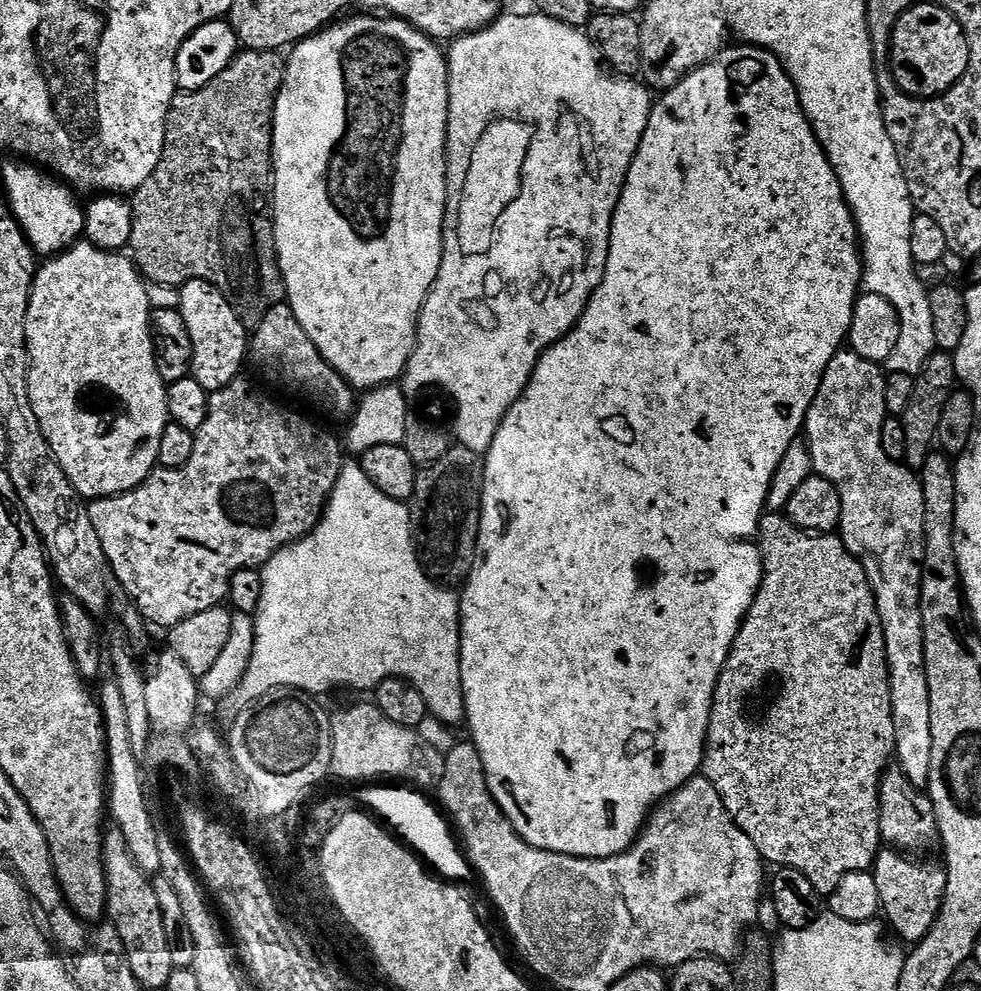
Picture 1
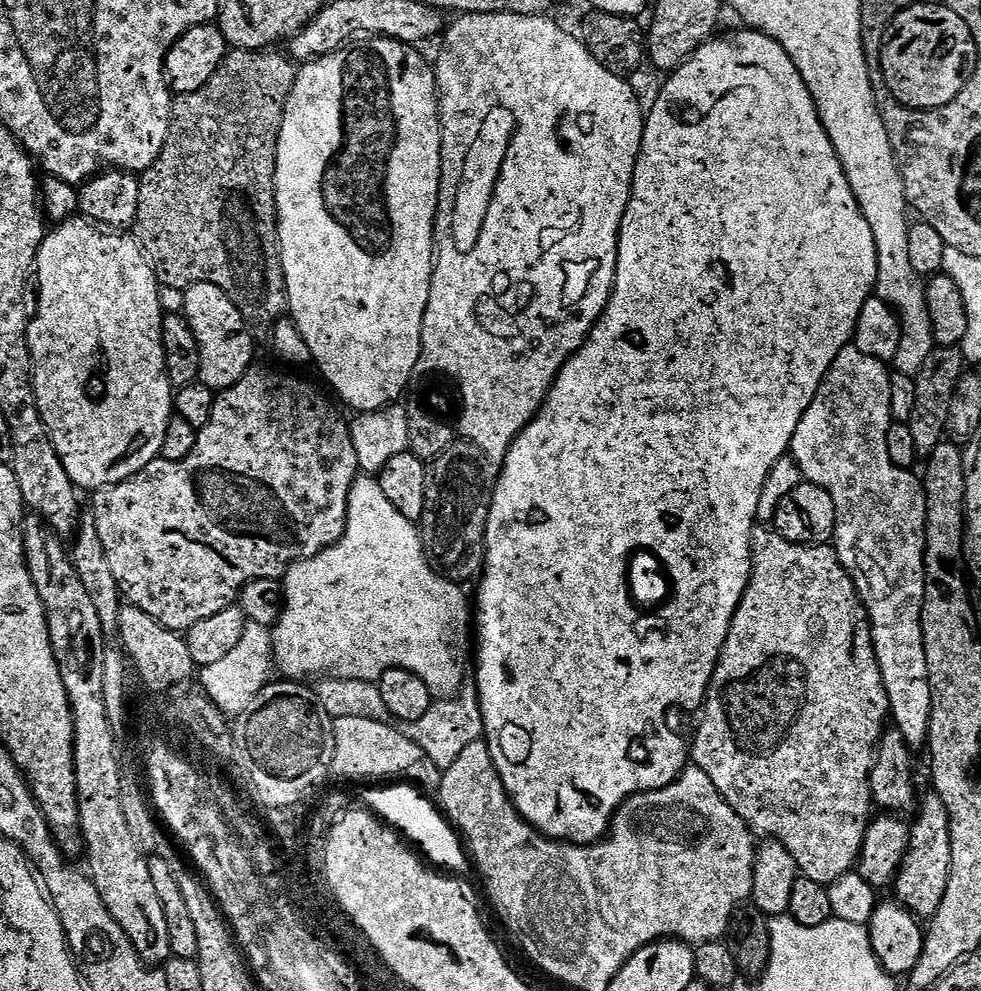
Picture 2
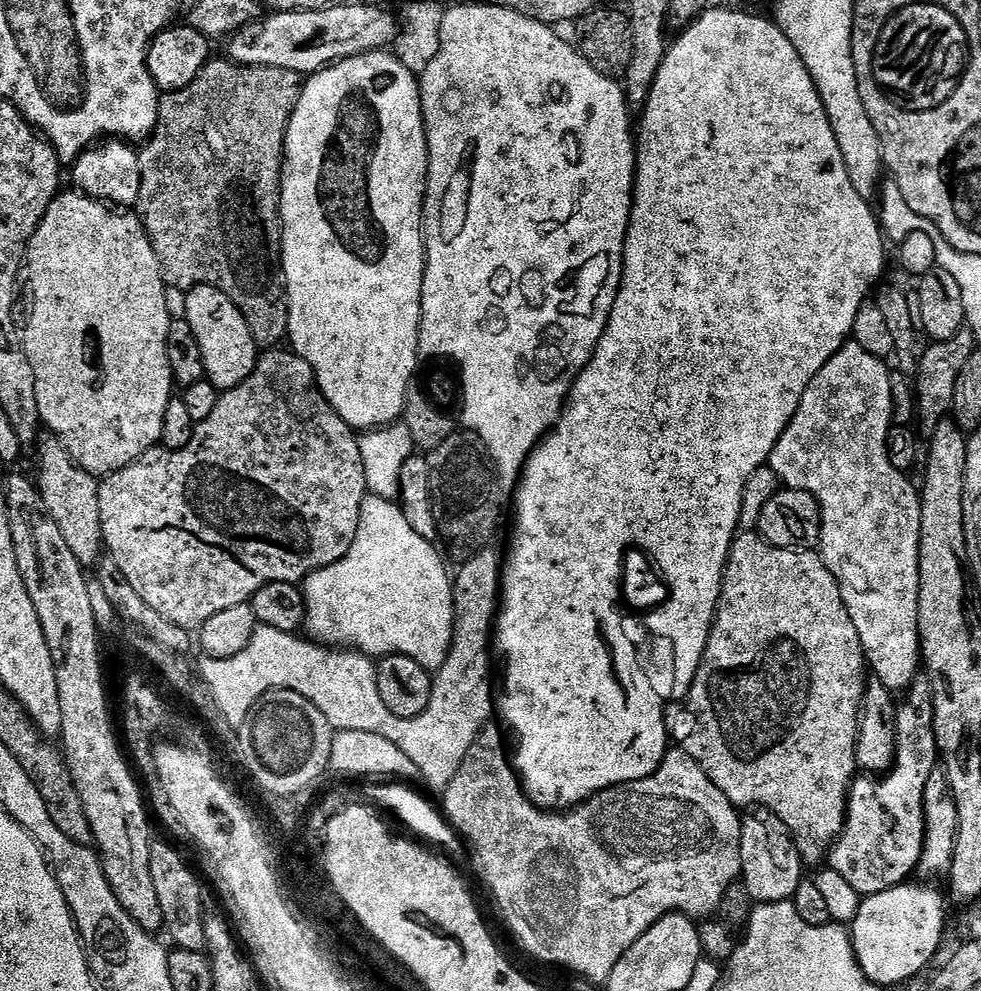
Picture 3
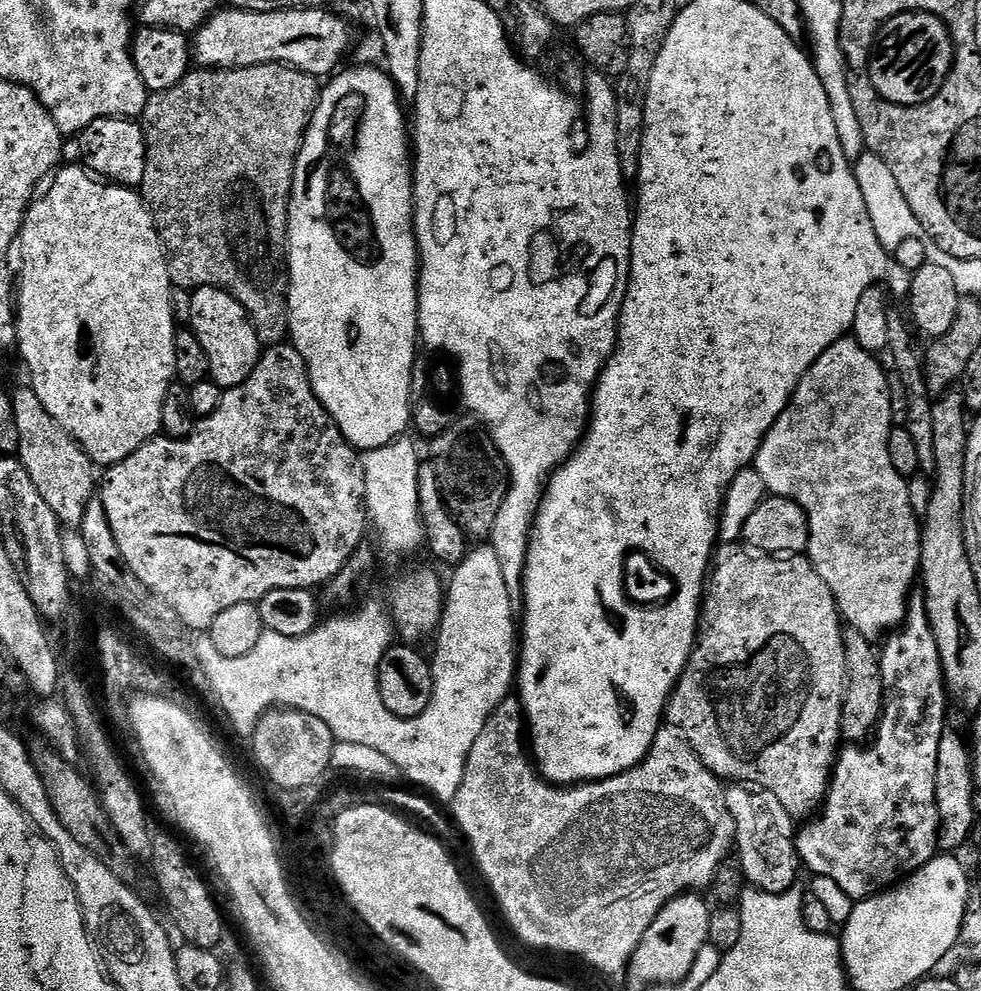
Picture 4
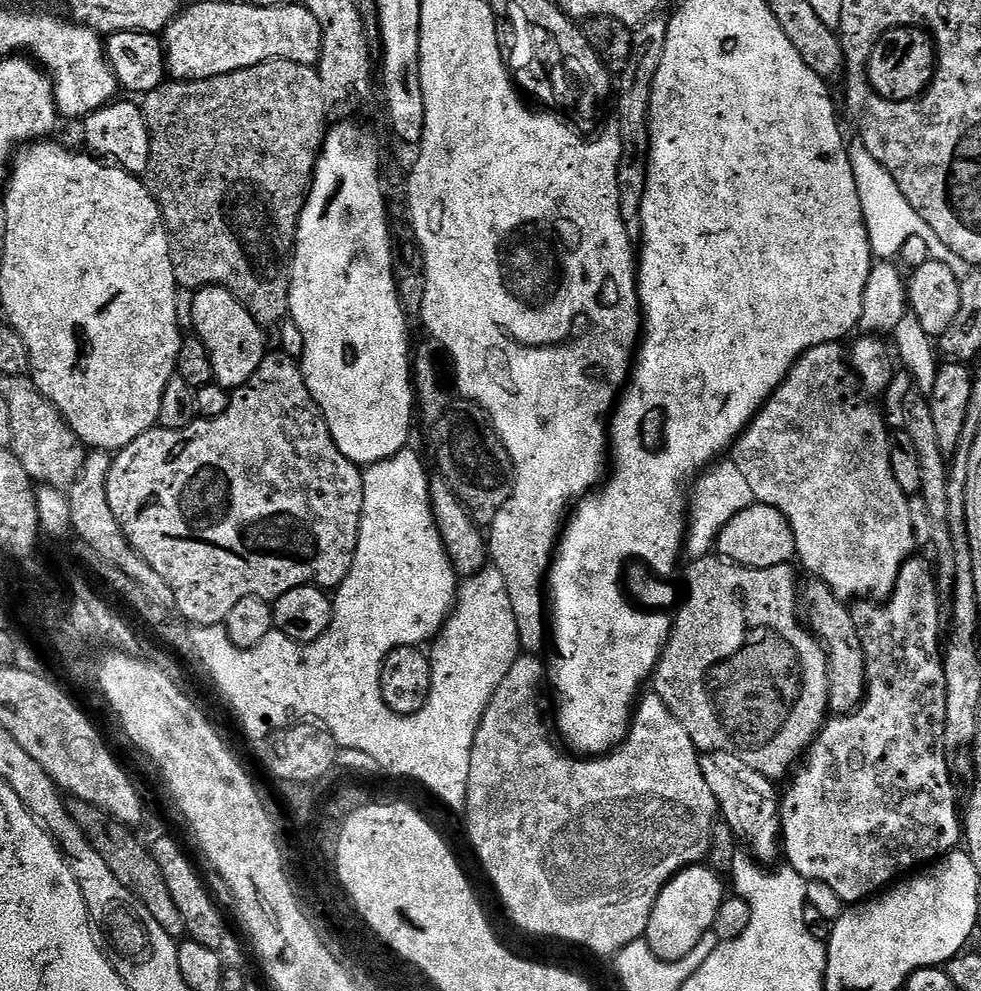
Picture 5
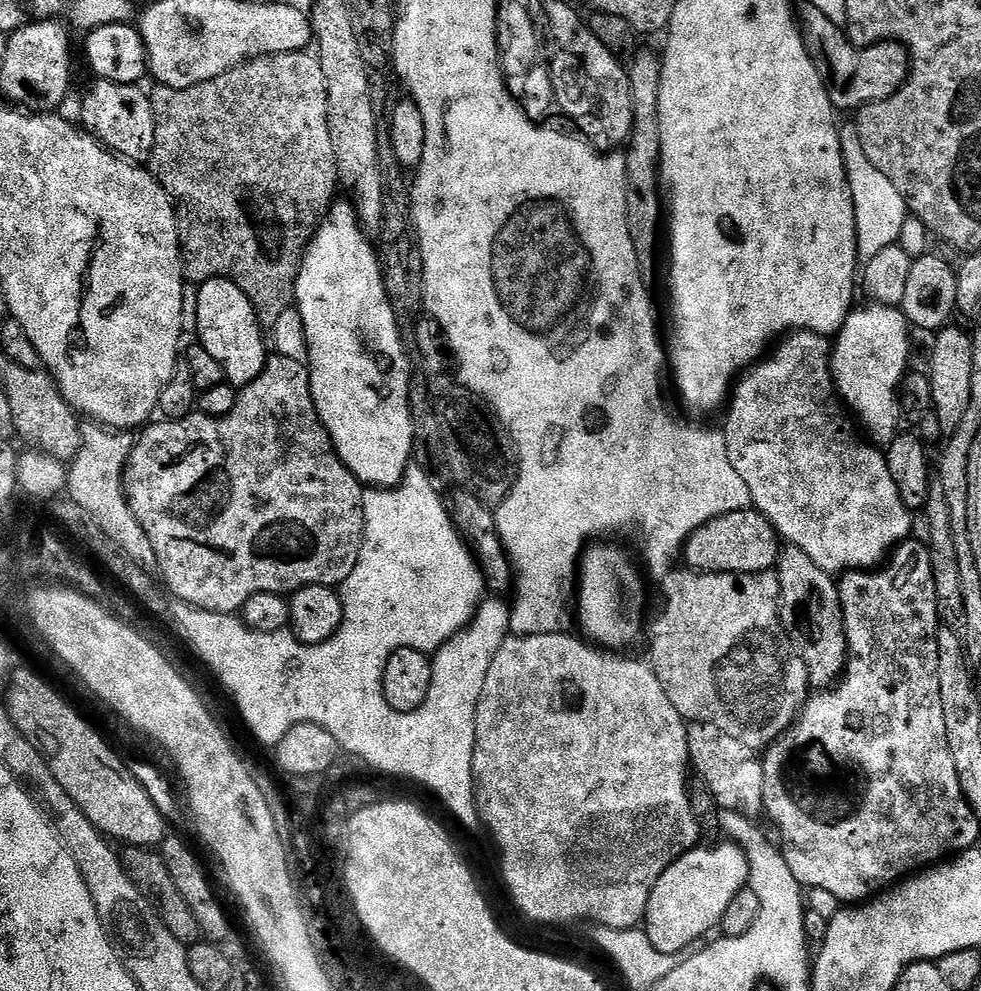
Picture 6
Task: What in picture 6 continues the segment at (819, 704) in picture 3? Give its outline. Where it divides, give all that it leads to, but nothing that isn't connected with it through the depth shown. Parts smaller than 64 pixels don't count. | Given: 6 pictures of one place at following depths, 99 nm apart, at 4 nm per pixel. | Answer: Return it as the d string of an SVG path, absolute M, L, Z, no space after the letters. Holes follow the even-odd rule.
M669 570L663 573L660 592L664 595L664 605L652 624L652 669L658 674L658 682L662 682L662 690L666 690L666 698L674 702L674 710L685 722L712 723L720 731L740 739L746 746L755 750L767 749L768 745L796 723L796 717L804 709L804 704L810 695L810 681L808 671L802 662L800 653L795 651L784 635L784 628L780 625L780 579L775 571L759 572L758 574L730 574L729 572L693 572L683 570L676 572Z

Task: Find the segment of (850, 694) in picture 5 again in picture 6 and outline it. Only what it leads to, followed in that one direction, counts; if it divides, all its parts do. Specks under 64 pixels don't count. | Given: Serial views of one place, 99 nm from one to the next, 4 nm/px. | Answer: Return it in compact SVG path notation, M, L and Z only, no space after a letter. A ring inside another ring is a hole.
M788 546L781 551L780 559L776 561L774 569L780 579L780 625L784 628L784 635L795 651L800 653L802 662L808 671L811 687L816 690L827 690L844 675L844 666L848 662L848 643L844 633L844 615L840 605L840 590L833 573L822 570L802 550Z

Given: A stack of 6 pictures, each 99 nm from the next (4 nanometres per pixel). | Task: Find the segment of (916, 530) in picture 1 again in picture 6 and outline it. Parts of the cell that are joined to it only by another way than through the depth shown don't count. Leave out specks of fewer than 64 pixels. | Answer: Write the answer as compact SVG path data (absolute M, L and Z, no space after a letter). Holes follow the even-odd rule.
M816 332L787 333L771 349L770 354L765 355L763 359L753 364L735 381L730 393L730 403L726 408L728 417L724 420L722 431L726 442L726 450L730 454L730 466L734 466L734 470L738 470L742 482L746 482L746 490L750 490L751 507L762 513L791 547L802 550L802 554L806 554L806 558L810 558L810 562L822 566L822 570L827 572L843 574L857 570L872 570L883 564L897 544L903 544L913 535L913 513L902 502L902 498L898 494L898 486L894 486L894 478L890 478L887 455L877 445L867 439L864 439L865 441L859 440L851 432L853 421L850 419L849 413L842 407L841 401L838 399L836 383L832 381L832 365L830 363L832 346L833 341L829 337L820 336Z

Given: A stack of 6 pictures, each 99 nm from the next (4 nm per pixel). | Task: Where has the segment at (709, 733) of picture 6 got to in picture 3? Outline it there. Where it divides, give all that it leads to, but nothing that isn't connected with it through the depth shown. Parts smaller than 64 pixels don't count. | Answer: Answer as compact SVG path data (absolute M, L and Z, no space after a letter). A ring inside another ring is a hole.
M757 809L743 817L741 828L741 881L753 903L777 904L780 901L791 900L804 879L804 863L785 823L767 809Z

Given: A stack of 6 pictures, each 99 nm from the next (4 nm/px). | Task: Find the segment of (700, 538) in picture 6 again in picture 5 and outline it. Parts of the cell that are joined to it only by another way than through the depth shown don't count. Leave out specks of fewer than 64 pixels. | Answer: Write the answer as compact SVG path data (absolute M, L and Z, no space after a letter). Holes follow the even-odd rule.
M754 502L746 510L734 514L716 539L715 551L725 560L747 568L769 568L792 564L797 559L794 530L788 516L769 504Z

